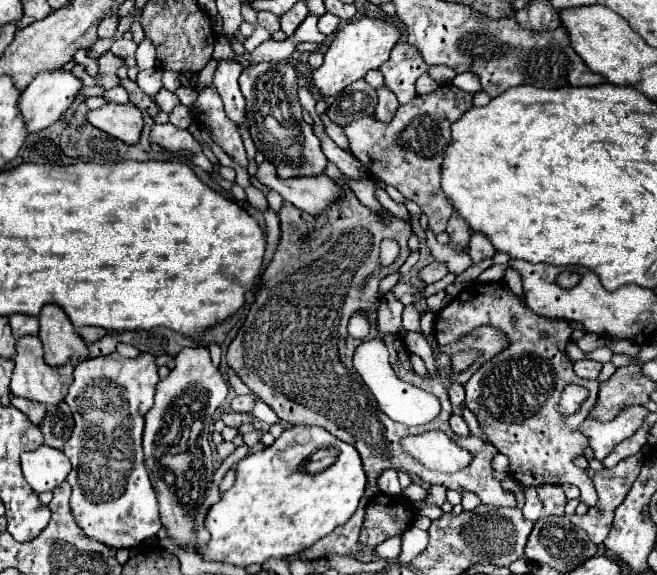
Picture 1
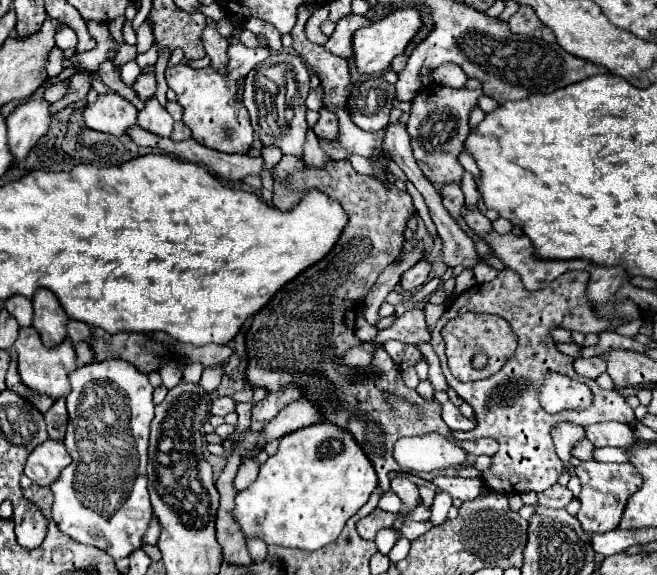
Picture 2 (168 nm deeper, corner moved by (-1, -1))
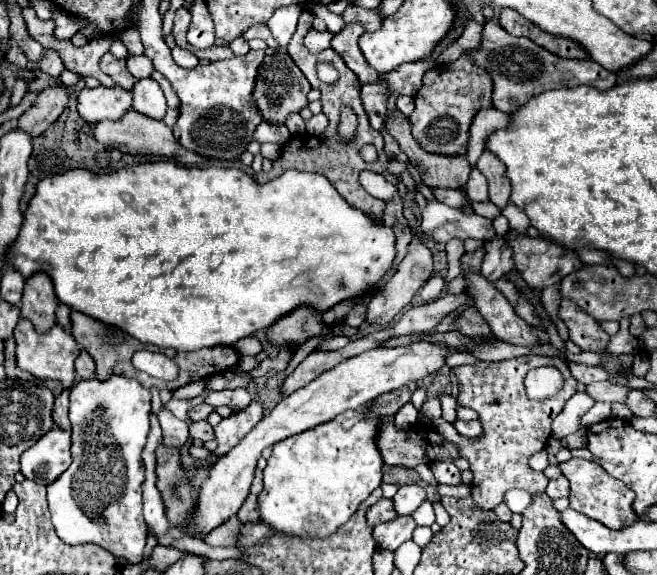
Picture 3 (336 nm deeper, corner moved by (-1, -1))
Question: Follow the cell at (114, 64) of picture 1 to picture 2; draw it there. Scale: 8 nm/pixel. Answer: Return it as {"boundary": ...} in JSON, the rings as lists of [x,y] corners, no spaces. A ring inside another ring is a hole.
{"boundary":[[[80,71],[80,73],[76,73],[76,75],[72,75],[66,97],[62,97],[62,99],[56,101],[56,103],[52,103],[52,107],[50,107],[52,113],[64,109],[64,107],[70,105],[70,103],[76,103],[76,101],[86,99],[88,91],[92,89],[92,81],[94,81],[94,79],[96,79],[94,71]]]}

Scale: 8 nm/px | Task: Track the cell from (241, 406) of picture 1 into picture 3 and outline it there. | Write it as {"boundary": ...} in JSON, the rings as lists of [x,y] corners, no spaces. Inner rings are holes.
{"boundary":[[[200,403],[200,405],[194,405],[194,407],[188,411],[188,417],[190,417],[190,421],[202,421],[202,419],[206,419],[212,411],[214,411],[214,407],[210,407],[210,405],[206,405],[206,403]]]}

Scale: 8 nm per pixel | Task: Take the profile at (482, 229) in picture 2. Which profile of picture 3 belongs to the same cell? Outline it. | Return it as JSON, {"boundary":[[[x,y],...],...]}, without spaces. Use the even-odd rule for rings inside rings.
{"boundary":[[[438,187],[438,189],[432,189],[432,195],[436,201],[448,205],[448,207],[454,207],[454,209],[460,209],[464,203],[468,203],[466,195],[460,193],[460,191],[454,191],[454,189],[444,189],[444,187]]]}

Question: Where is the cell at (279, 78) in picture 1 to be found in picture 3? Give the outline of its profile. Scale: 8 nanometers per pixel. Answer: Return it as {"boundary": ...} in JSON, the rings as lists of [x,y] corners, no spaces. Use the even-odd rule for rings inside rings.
{"boundary":[[[278,51],[274,55],[264,57],[264,61],[258,69],[254,103],[266,121],[284,123],[290,113],[298,113],[302,107],[308,105],[308,101],[306,101],[308,91],[310,91],[308,79],[302,75],[302,71],[296,67],[296,63],[292,61],[292,57],[286,51]]]}

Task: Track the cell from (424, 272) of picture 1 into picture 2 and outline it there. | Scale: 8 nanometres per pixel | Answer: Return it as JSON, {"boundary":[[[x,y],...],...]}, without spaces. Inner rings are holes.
{"boundary":[[[426,259],[418,261],[412,269],[408,269],[402,275],[402,287],[404,287],[404,291],[416,291],[418,287],[422,287],[428,281],[428,277],[430,277],[430,269],[432,269],[432,265]]]}

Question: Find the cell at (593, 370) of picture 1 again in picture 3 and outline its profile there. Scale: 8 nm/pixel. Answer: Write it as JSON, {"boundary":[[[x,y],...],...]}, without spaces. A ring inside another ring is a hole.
{"boundary":[[[568,363],[572,377],[578,379],[578,383],[590,385],[594,381],[606,381],[608,373],[602,367],[590,367],[590,365],[580,365],[580,363]]]}

